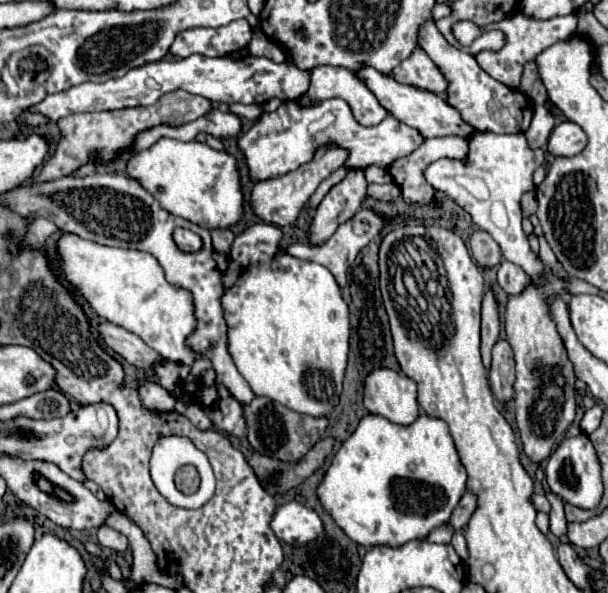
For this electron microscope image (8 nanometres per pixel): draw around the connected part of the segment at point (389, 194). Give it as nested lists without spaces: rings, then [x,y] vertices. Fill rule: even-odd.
[[[385,183],[385,185],[369,185],[367,195],[379,201],[393,201],[399,197],[399,187],[395,183]]]

